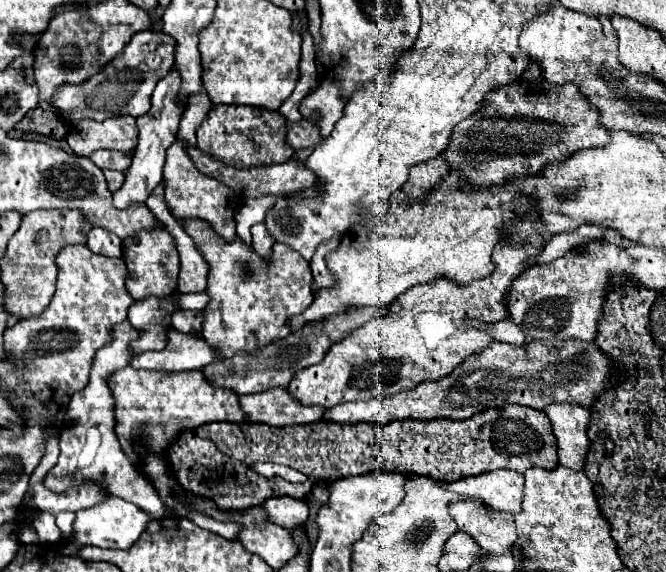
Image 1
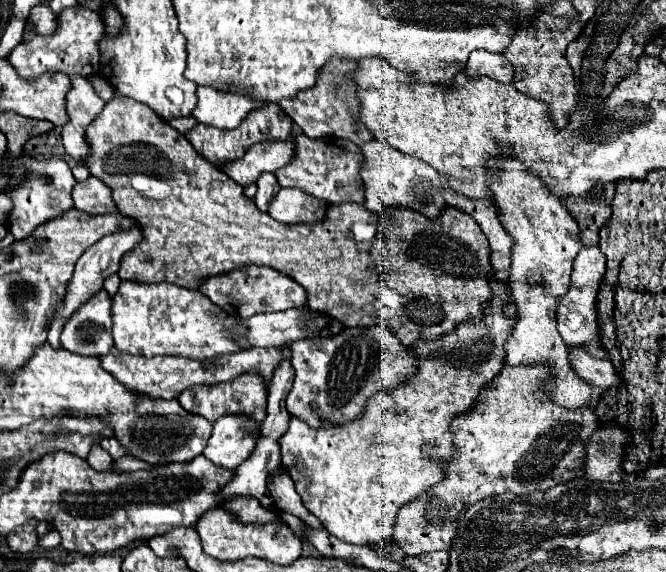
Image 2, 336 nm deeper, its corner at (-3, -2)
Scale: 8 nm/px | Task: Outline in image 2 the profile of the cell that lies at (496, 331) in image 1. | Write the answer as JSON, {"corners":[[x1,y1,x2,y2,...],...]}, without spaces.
{"corners":[[569,348,571,366,579,378,595,384,599,388,615,388,619,386,619,376,615,366,609,360,595,360,581,348]]}

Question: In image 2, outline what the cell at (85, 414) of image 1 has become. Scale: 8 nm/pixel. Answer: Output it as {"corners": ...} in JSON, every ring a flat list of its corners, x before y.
{"corners":[[29,520,27,524,15,528,15,532,9,532,5,536,9,550,13,550,17,554,23,554,23,556,27,556,29,552,33,552,35,546,37,546,37,540,39,540,37,534,35,534,37,524,39,524,39,520]]}

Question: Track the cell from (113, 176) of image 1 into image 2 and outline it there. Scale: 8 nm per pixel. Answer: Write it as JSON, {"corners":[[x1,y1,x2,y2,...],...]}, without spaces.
{"corners":[[93,176,87,178,85,182,75,184,73,200,75,200,75,208,87,214,103,214,117,210,111,198,111,190]]}

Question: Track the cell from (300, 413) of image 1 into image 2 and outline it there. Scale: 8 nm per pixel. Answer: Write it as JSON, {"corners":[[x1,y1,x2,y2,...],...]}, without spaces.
{"corners":[[243,414,235,416,223,416,213,424,211,438,207,440,207,446,203,450,203,456,207,456,211,462,219,464,221,468,237,468,243,464,249,454,255,448,255,442,259,434,245,434,243,426,257,426,255,420]]}

